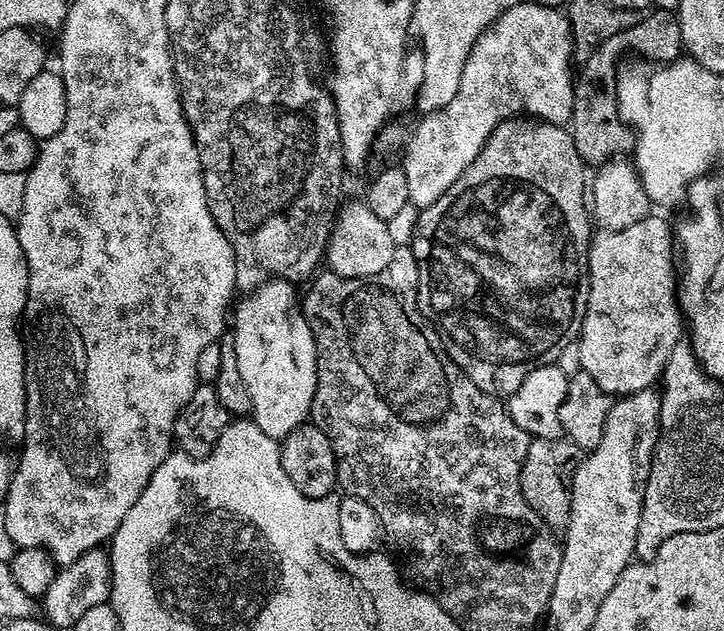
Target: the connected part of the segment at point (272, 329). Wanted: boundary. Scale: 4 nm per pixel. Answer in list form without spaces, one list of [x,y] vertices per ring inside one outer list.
[[[268,280],[235,305],[230,320],[238,370],[246,390],[250,390],[251,419],[270,438],[279,441],[309,419],[316,389],[316,343],[298,307],[296,288],[289,280]]]

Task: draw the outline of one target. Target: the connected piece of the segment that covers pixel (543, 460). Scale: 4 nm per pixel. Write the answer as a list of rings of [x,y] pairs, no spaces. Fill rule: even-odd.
[[[567,438],[558,440],[533,439],[526,450],[520,471],[520,485],[526,502],[546,521],[549,528],[563,530],[570,522],[572,475],[582,459],[582,449]]]

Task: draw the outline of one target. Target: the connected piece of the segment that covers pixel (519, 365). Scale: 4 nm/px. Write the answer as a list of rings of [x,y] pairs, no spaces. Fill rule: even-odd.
[[[513,118],[504,120],[490,134],[490,138],[482,146],[478,158],[466,166],[466,170],[434,202],[430,207],[423,209],[416,217],[416,235],[412,237],[410,245],[414,258],[419,260],[423,271],[426,273],[426,296],[428,304],[432,307],[430,320],[438,329],[441,337],[446,341],[450,358],[486,394],[497,398],[507,398],[526,382],[526,376],[532,370],[543,364],[555,364],[560,355],[568,347],[575,345],[580,339],[582,318],[586,314],[590,282],[588,281],[588,251],[592,245],[594,224],[590,219],[590,208],[586,203],[586,165],[584,159],[578,154],[578,146],[574,146],[571,131],[563,124],[551,124],[545,120],[535,118]]]

